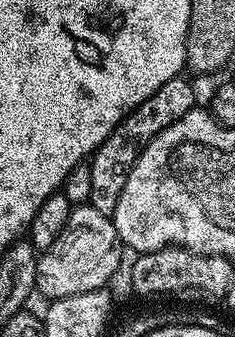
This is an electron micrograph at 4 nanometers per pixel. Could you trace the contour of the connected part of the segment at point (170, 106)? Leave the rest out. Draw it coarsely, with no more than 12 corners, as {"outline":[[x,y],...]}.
{"outline":[[163,82],[88,161],[89,204],[112,217],[139,154],[198,103]]}

